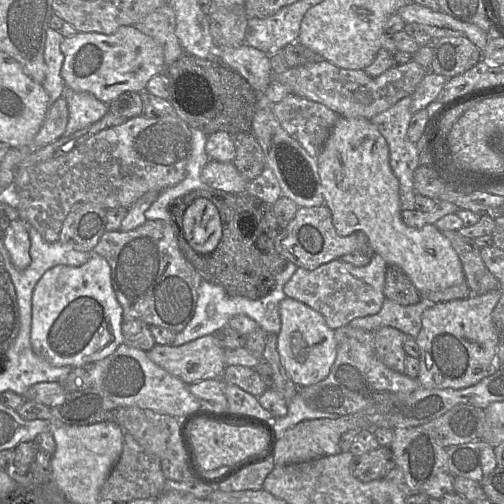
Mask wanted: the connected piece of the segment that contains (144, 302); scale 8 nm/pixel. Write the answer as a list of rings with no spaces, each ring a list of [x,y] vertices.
[[[146,220],[145,223],[130,231],[105,231],[93,249],[94,254],[102,256],[111,269],[112,287],[116,298],[123,309],[123,320],[141,320],[148,325],[155,325],[171,329],[175,333],[182,331],[192,318],[197,302],[197,289],[203,280],[194,266],[186,259],[180,250],[174,226],[163,220]]]

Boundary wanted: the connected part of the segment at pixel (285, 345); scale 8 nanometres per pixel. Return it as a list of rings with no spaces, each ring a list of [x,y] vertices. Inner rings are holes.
[[[285,297],[279,304],[280,331],[277,335],[277,350],[287,374],[298,387],[316,384],[326,378],[336,358],[336,341],[334,330],[331,329],[324,317],[302,302]]]

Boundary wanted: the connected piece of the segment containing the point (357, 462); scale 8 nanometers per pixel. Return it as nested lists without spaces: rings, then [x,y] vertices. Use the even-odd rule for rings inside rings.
[[[379,446],[362,455],[354,456],[350,471],[352,475],[363,483],[385,478],[396,466],[389,447]]]

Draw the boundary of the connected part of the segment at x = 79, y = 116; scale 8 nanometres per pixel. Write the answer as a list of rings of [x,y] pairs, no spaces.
[[[65,86],[62,97],[68,107],[68,122],[64,135],[71,135],[90,126],[108,112],[107,104],[87,92],[76,92]]]

